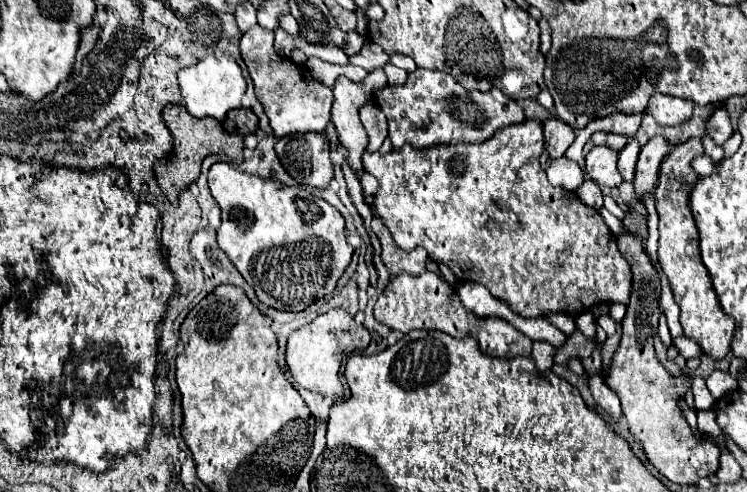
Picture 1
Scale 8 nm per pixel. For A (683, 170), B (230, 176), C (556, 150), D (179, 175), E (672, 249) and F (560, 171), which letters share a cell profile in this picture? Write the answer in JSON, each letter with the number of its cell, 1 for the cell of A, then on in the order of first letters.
{"A":1,"B":2,"C":3,"D":4,"E":1,"F":5}

